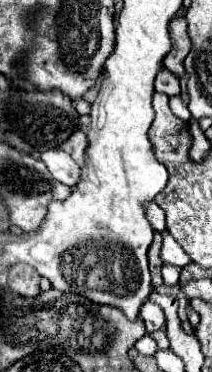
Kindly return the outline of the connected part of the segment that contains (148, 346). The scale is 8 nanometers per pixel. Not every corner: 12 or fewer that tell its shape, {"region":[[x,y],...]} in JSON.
{"region":[[150,334],[134,344],[140,354],[154,356],[158,352]]}

